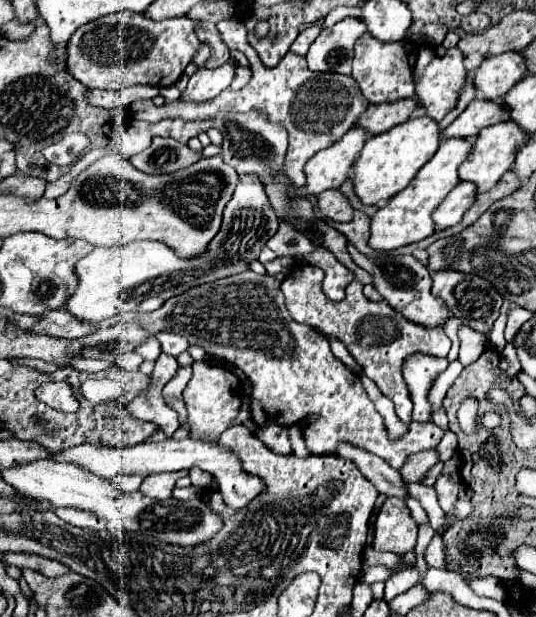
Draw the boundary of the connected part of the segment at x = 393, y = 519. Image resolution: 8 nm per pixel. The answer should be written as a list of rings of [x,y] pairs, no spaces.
[[[387,497],[375,519],[373,549],[405,555],[407,551],[415,549],[417,537],[418,526],[405,501],[397,497]]]

